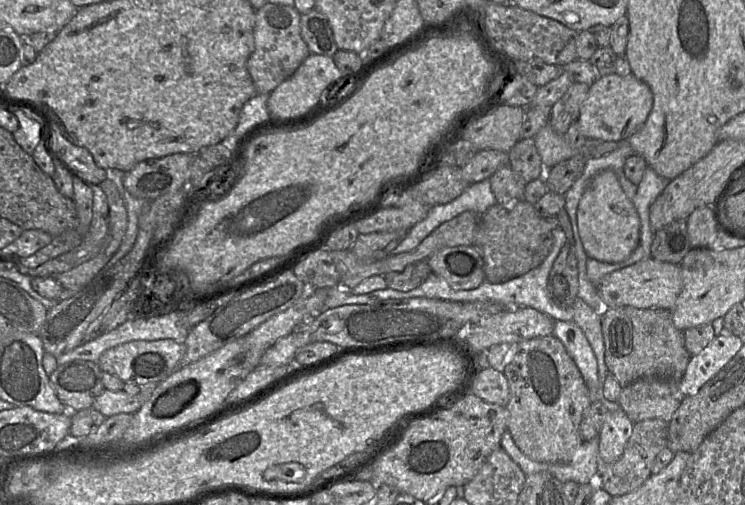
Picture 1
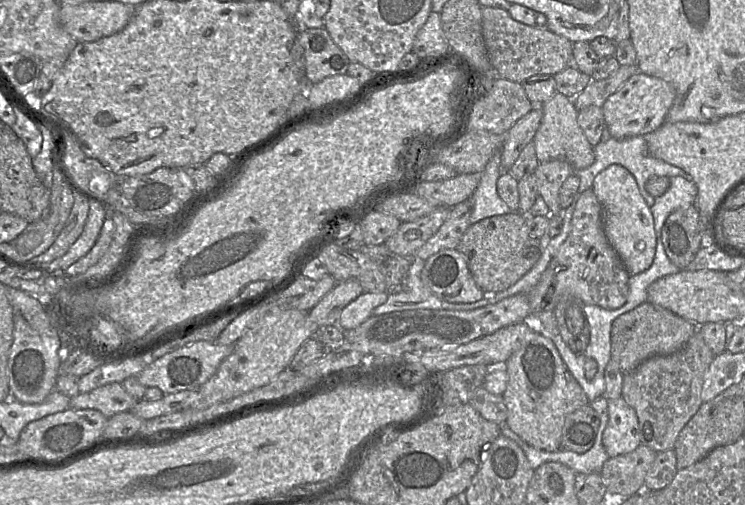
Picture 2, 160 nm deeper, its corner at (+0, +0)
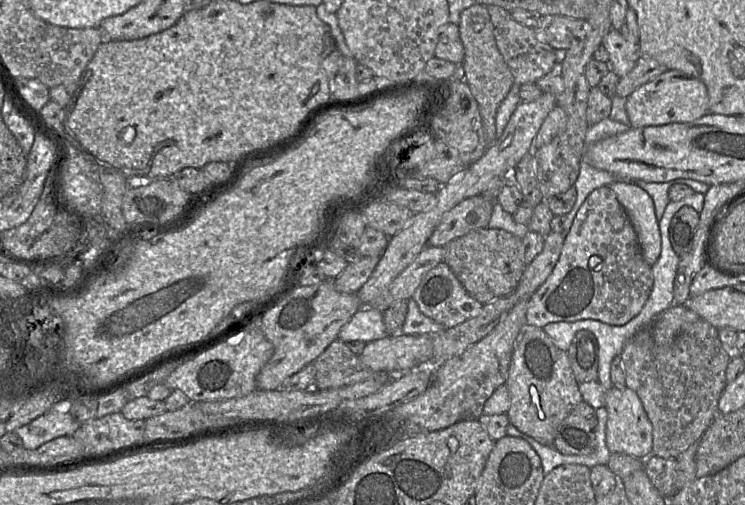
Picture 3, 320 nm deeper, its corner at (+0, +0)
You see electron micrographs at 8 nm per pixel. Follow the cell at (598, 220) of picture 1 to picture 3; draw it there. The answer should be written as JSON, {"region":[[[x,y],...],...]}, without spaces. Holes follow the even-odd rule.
{"region":[[[615,179],[610,188],[631,220],[644,260],[652,267],[662,243],[652,197],[636,182]]]}

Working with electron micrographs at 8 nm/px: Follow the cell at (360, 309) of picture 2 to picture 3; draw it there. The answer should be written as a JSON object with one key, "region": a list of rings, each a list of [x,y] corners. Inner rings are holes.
{"region":[[[362,307],[339,331],[338,338],[345,342],[368,343],[388,335],[383,311],[374,307]]]}

